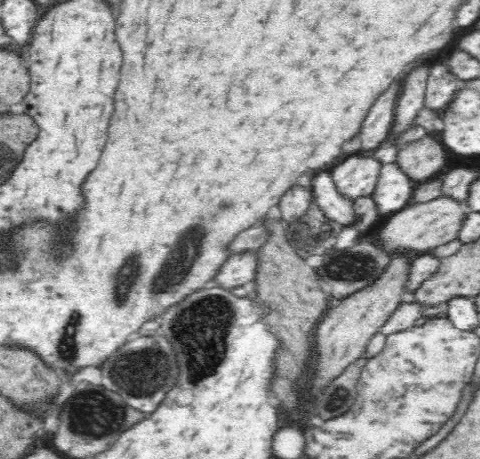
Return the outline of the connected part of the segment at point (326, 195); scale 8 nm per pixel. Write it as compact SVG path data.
M328 169L314 173L313 197L323 213L342 227L353 227L357 223L354 199L337 190L333 176Z

